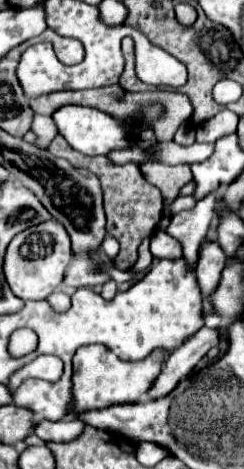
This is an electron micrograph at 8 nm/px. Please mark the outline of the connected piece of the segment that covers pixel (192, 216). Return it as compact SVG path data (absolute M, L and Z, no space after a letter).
M217 191L213 195L197 201L197 205L193 209L177 213L165 229L165 233L173 235L181 243L183 257L189 265L193 265L197 261L197 251L199 251L201 239L205 239L205 235L211 227L211 221L215 215L213 213L215 199L217 199Z

